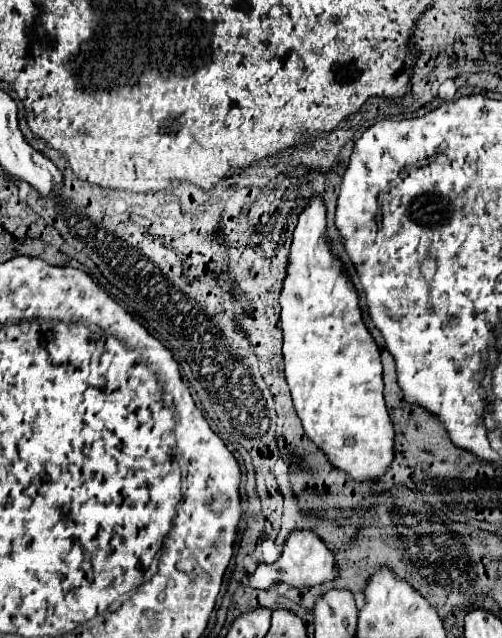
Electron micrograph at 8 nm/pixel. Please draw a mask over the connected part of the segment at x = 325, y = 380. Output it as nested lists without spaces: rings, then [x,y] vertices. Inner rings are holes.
[[[319,194],[309,198],[309,204],[299,214],[289,254],[287,278],[281,292],[281,328],[283,328],[283,358],[285,378],[291,388],[293,404],[303,420],[307,436],[319,446],[331,464],[345,470],[353,480],[375,480],[393,460],[393,426],[383,400],[383,374],[379,348],[363,324],[357,290],[347,274],[345,264],[331,248],[327,234],[327,208]]]

